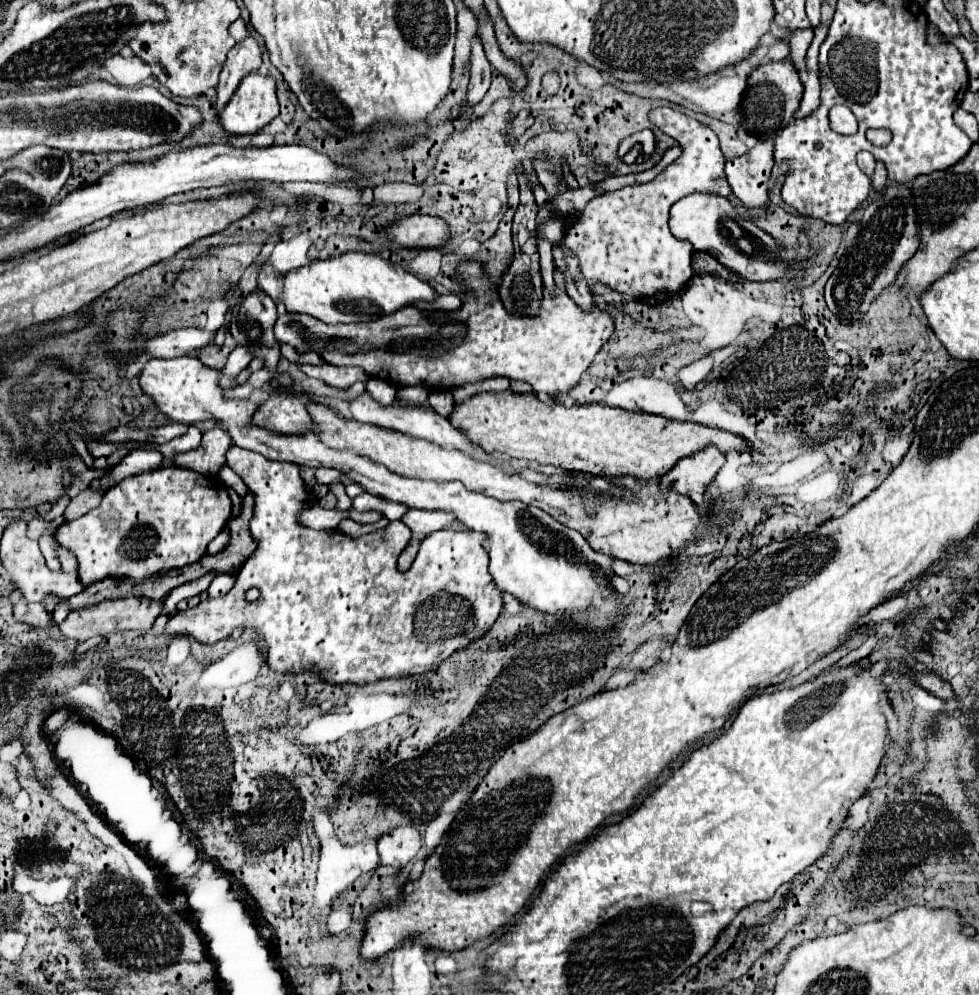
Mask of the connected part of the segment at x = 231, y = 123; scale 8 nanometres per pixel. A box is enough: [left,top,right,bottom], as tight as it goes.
[219,75,279,135]

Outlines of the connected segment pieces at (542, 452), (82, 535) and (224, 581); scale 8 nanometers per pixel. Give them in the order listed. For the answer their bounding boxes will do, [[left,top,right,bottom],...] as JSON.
[[449,389,749,479],[55,465,231,587],[207,575,236,597]]

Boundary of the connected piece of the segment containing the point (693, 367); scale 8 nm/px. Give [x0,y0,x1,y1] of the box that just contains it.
[679,357,713,389]

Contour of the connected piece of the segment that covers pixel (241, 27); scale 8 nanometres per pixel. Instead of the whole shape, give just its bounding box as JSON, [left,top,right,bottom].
[229,19,249,43]

